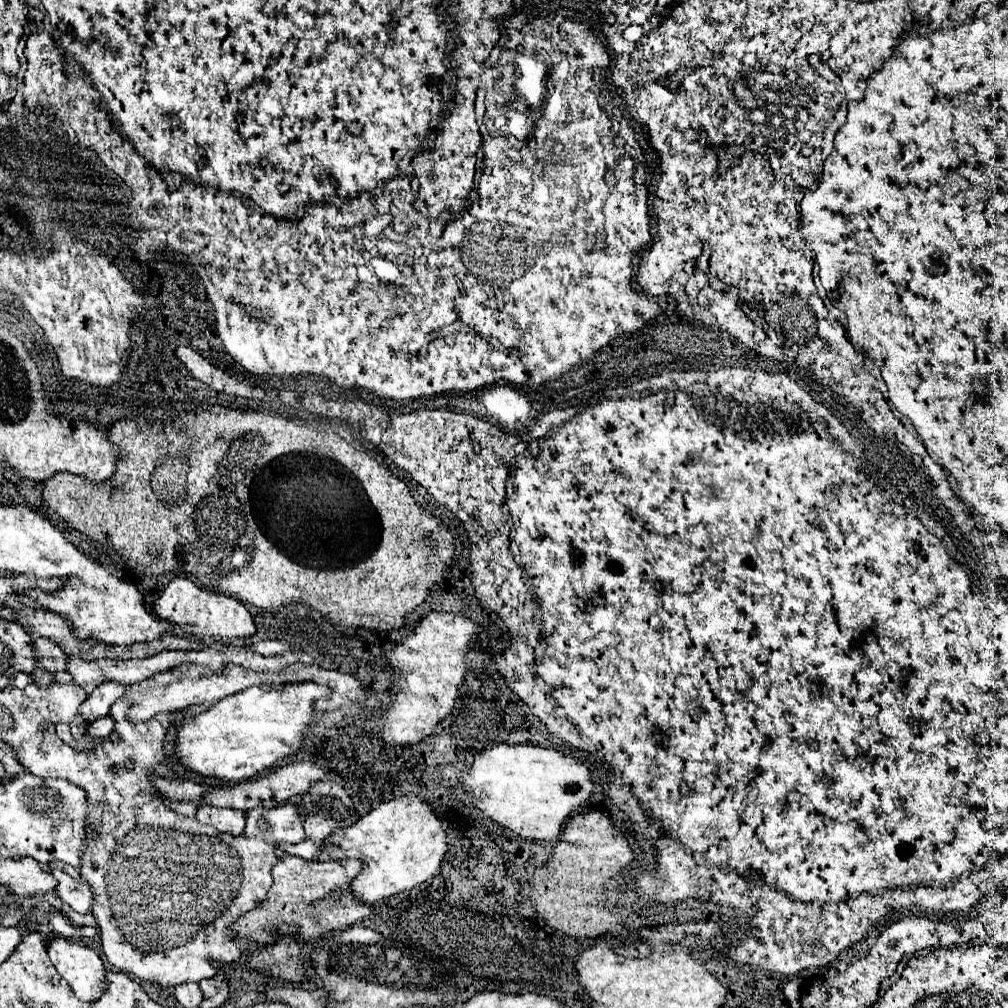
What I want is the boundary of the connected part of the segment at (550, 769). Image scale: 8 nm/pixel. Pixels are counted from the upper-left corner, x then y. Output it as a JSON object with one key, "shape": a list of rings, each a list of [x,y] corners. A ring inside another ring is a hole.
{"shape":[[[499,744],[493,748],[487,748],[485,752],[477,754],[469,772],[463,776],[465,790],[469,792],[473,806],[479,810],[479,814],[493,818],[501,826],[517,832],[521,838],[529,840],[553,840],[557,838],[559,828],[565,824],[565,820],[573,814],[579,812],[587,800],[593,794],[595,782],[589,774],[589,768],[579,762],[573,756],[567,756],[563,752],[557,752],[553,748],[541,748],[533,744]]]}

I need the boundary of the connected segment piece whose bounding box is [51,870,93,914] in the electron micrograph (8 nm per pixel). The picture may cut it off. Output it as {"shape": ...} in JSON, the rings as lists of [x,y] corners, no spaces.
{"shape":[[[53,870],[57,884],[57,894],[63,902],[67,902],[73,910],[79,914],[91,914],[93,912],[93,892],[85,880],[75,880],[63,870]]]}

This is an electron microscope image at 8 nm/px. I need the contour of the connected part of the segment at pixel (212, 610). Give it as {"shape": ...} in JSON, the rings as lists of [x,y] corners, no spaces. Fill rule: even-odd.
{"shape":[[[177,576],[173,578],[161,598],[153,604],[153,612],[159,620],[173,622],[185,634],[197,638],[215,638],[215,640],[229,640],[229,638],[247,638],[255,634],[255,622],[249,610],[233,596],[207,592],[193,584],[193,580]]]}

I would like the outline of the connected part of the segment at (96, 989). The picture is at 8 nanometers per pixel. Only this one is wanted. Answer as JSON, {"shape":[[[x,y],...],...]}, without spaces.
{"shape":[[[65,938],[51,940],[51,962],[67,980],[69,988],[79,1000],[97,1000],[105,988],[105,966],[95,950]]]}

